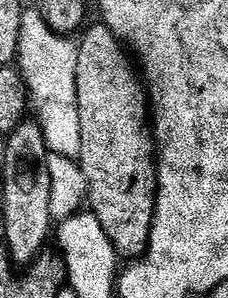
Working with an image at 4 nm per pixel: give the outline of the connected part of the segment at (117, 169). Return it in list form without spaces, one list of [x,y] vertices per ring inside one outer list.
[[[104,24],[96,25],[93,27],[90,25],[80,35],[81,43],[78,41],[75,46],[77,111],[82,134],[79,165],[88,186],[88,205],[93,215],[98,218],[99,224],[103,226],[103,231],[110,238],[118,255],[137,256],[149,245],[149,233],[153,227],[153,203],[157,192],[155,139],[151,133],[151,103],[138,71],[134,67],[134,71],[129,67],[131,58],[126,47],[114,36],[111,28]]]

